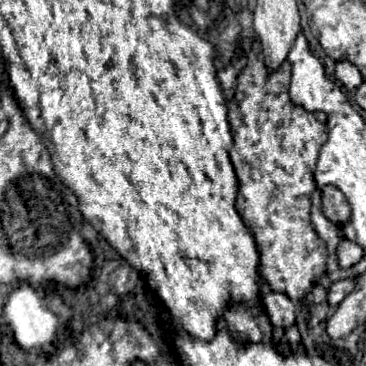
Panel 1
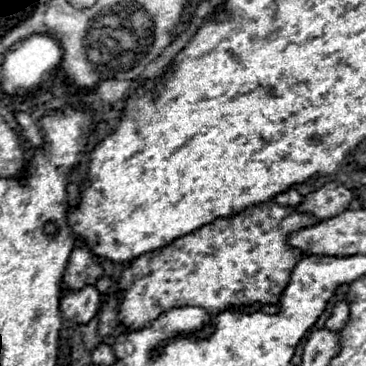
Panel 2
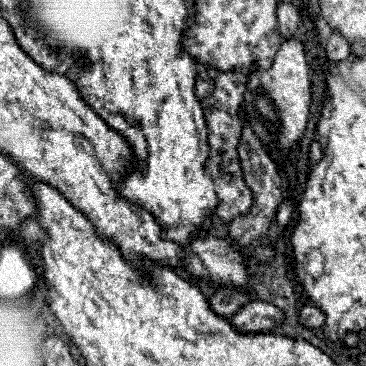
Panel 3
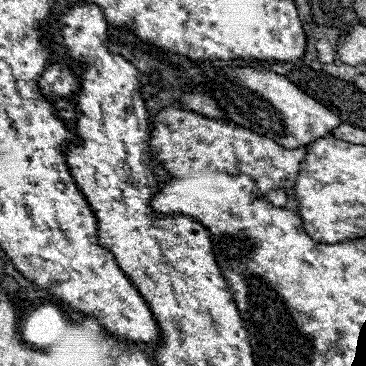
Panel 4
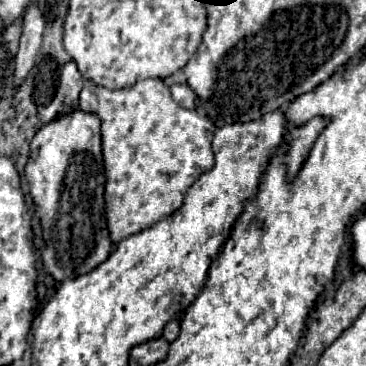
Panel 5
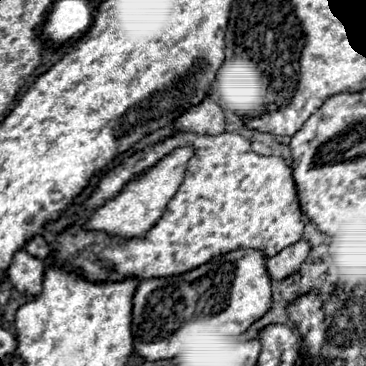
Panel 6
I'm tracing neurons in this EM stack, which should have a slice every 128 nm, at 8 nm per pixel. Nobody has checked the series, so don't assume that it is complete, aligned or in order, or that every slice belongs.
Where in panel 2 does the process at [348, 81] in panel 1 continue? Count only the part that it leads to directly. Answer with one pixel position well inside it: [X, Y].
[339, 314]

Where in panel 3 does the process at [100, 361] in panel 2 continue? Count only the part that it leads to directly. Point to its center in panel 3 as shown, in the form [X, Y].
[311, 318]

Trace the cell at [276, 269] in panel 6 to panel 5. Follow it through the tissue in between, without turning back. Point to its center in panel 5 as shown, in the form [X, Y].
[69, 87]

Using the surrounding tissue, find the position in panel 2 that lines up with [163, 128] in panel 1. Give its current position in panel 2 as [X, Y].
[230, 150]

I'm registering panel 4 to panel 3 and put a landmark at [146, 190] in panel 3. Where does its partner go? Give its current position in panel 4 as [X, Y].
[164, 214]

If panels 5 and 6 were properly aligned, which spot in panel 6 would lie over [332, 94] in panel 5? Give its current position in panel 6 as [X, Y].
[204, 11]

